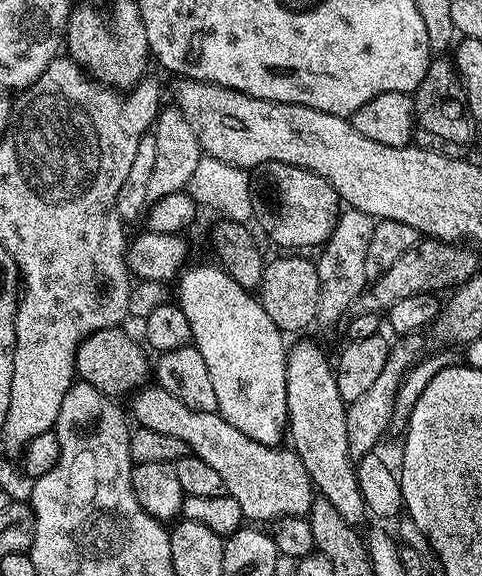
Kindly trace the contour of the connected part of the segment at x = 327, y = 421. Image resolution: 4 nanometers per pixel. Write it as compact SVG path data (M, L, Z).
M304 338L301 342L296 342L293 346L291 343L287 347L284 360L284 379L286 380L288 434L292 437L292 442L290 442L291 449L295 450L302 460L308 477L312 479L313 487L318 489L319 497L330 500L330 504L334 504L334 508L338 508L338 512L342 512L342 516L347 522L359 523L359 518L365 517L366 511L362 500L362 492L360 491L358 474L348 456L348 438L346 436L344 416L346 403L338 392L333 363L330 358L328 362L323 348L318 343Z

